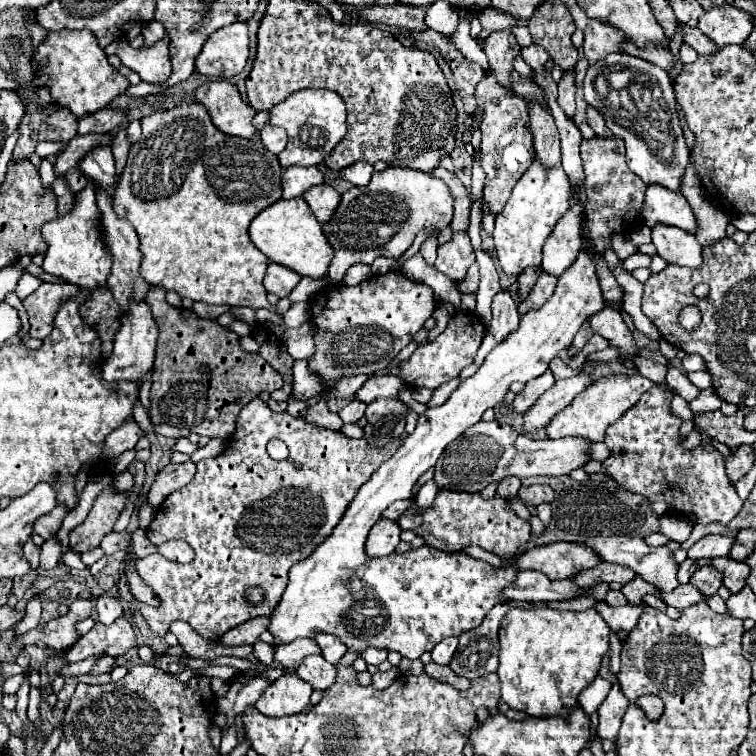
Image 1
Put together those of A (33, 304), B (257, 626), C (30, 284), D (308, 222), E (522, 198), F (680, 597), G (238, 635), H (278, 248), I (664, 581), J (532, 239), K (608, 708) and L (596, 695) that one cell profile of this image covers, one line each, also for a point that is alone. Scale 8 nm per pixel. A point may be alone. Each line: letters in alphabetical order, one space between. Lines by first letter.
A
B G
C
D H
E J
F
I
K
L

